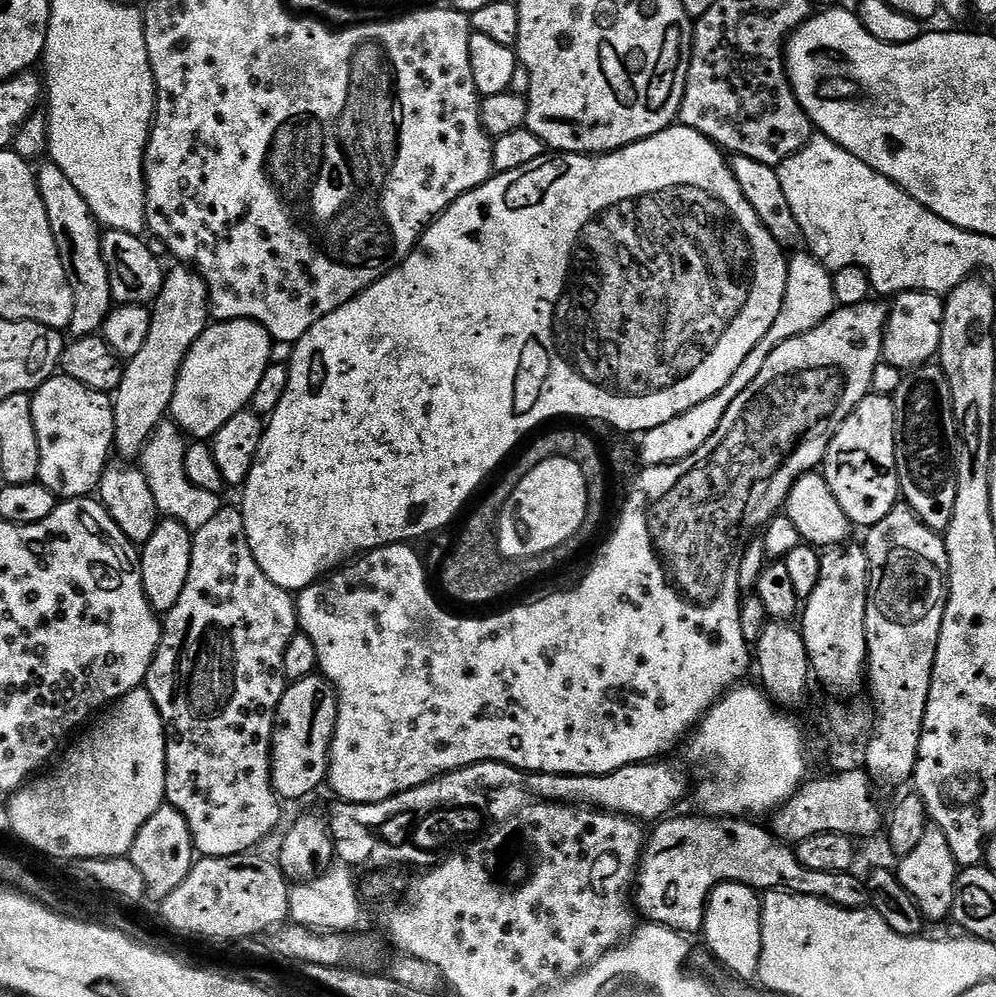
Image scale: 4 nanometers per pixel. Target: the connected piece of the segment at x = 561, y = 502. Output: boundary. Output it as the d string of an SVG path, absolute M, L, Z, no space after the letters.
M555 456L527 472L500 509L500 553L508 560L525 560L553 552L580 529L587 513L588 487L582 470L574 462Z

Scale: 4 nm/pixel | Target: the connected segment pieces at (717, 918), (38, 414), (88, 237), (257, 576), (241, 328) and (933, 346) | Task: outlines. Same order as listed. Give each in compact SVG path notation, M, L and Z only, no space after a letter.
M720 883L708 896L704 908L704 936L711 952L732 972L744 980L759 975L762 950L761 895L744 883Z
M57 374L42 387L37 388L32 396L32 413L34 414L34 430L38 434L38 450L40 451L39 483L45 484L61 501L88 498L99 489L104 469L110 463L108 451L114 448L113 397L107 392L90 390L90 386L82 386L82 382L74 382L70 377Z
M45 162L41 168L35 169L35 173L36 185L46 206L46 218L50 218L50 230L54 234L54 242L58 246L70 290L74 294L74 314L67 331L72 332L73 337L99 333L103 329L105 318L114 307L110 278L100 245L101 225L93 218L90 206L86 206L86 198L82 198L82 194L74 190L74 182L70 182L70 178L66 178L66 174L62 174L56 164Z
M222 506L202 526L192 538L192 553L190 554L190 574L186 578L186 587L178 602L174 602L172 609L166 613L162 620L160 645L152 665L148 671L146 687L152 695L152 700L164 719L164 731L168 738L166 750L166 790L164 791L167 803L186 818L186 826L190 826L192 847L201 857L209 856L243 856L251 853L255 844L260 844L280 824L284 816L285 805L272 785L272 727L276 721L278 702L282 698L286 687L284 671L282 670L282 654L290 638L298 634L298 621L296 618L296 602L293 593L286 591L282 586L274 586L266 574L262 574L262 566L254 562L254 554L246 538L244 516L239 507Z
M253 320L209 323L180 363L170 416L181 432L193 441L208 442L234 414L245 411L272 363L273 343L272 335Z
M901 292L891 301L884 327L882 360L892 368L911 370L939 357L944 321L944 300L934 292Z

